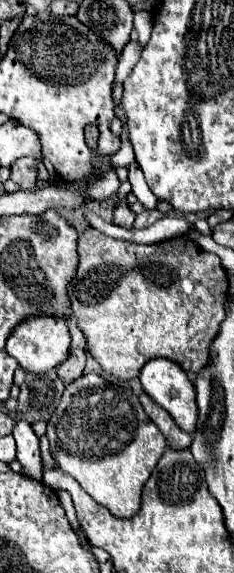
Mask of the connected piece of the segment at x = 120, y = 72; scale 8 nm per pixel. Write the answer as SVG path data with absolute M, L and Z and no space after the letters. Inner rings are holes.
M129 42L129 44L123 48L123 52L121 52L121 56L119 56L119 64L117 64L117 78L115 78L117 84L123 84L123 82L127 80L127 76L131 74L135 62L139 60L141 52L143 52L143 48L141 48L139 42Z

